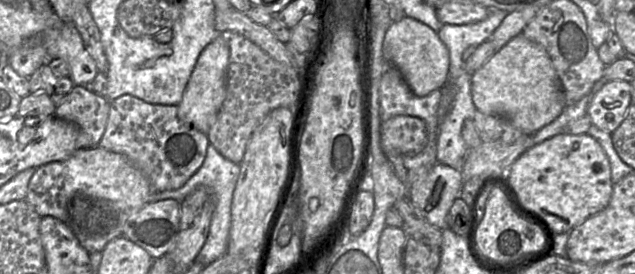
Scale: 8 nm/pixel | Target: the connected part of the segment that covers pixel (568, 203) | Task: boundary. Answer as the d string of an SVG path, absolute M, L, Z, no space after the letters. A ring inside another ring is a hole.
M557 134L524 152L509 168L507 179L521 204L540 214L555 234L570 232L590 216L607 207L613 191L610 163L599 142L590 135Z

